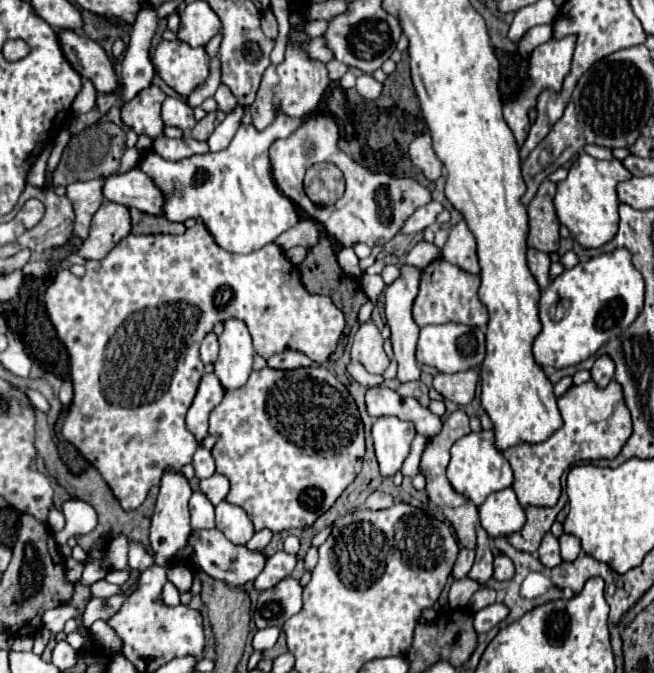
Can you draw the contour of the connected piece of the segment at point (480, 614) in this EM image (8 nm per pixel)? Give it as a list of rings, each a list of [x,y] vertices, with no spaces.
[[[503,603],[487,605],[485,609],[477,611],[475,617],[473,617],[475,631],[477,631],[477,633],[487,633],[487,631],[491,631],[499,621],[503,621],[507,615],[509,615],[509,609],[507,609]]]

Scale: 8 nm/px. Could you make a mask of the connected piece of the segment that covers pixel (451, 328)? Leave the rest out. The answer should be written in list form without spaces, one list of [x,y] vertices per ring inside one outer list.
[[[445,323],[445,325],[427,325],[421,329],[417,345],[417,361],[431,365],[441,373],[457,373],[479,367],[485,357],[485,335],[477,327]]]

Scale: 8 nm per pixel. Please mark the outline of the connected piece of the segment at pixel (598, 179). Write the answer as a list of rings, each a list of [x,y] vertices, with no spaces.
[[[581,153],[571,165],[567,179],[557,183],[557,195],[553,199],[557,217],[563,225],[567,225],[571,235],[583,247],[601,247],[617,233],[619,197],[615,189],[617,183],[625,179],[631,179],[631,173],[623,167],[621,161],[601,161],[587,153]]]

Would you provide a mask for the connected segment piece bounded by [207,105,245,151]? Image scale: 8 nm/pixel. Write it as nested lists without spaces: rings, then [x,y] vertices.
[[[237,105],[237,107],[225,117],[225,121],[221,121],[221,123],[215,127],[215,131],[211,133],[211,137],[209,137],[209,141],[207,141],[211,151],[221,151],[221,149],[225,149],[225,147],[231,143],[233,135],[237,133],[237,129],[239,129],[239,125],[241,125],[241,121],[243,121],[243,115],[245,115],[243,107]]]

